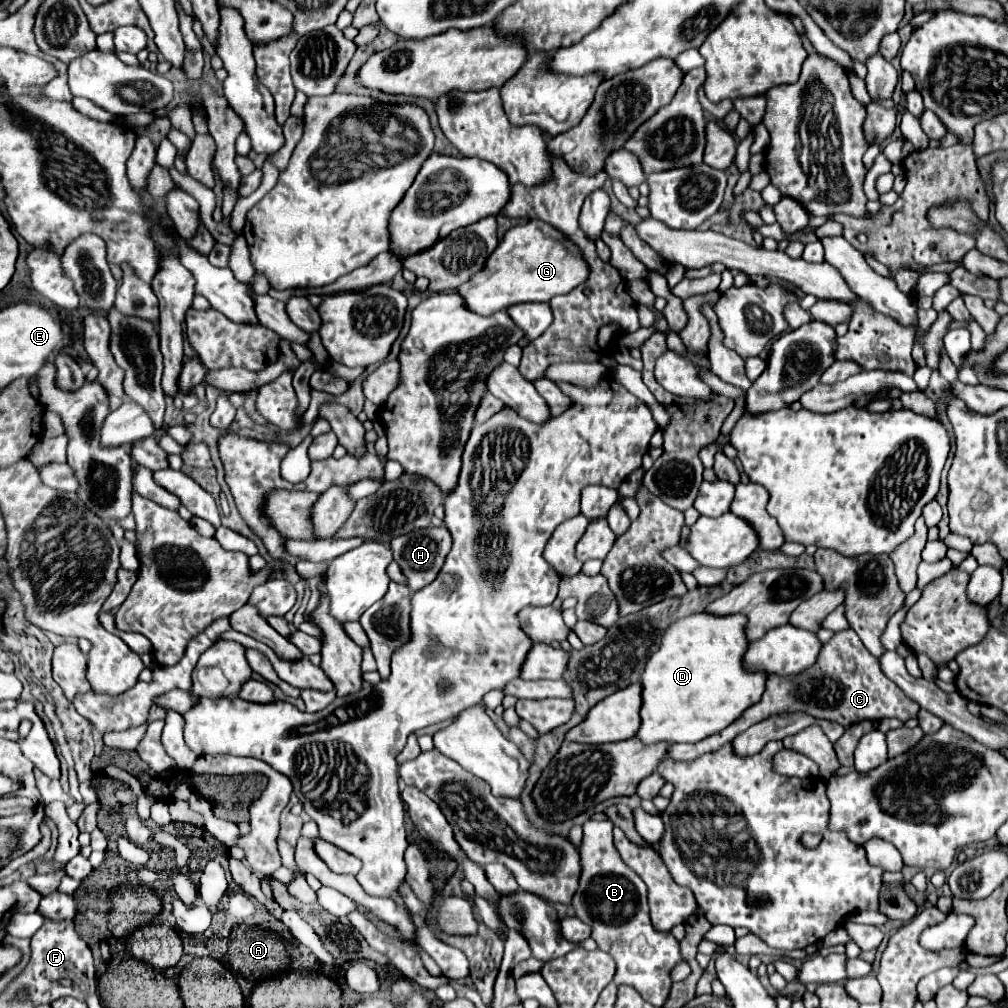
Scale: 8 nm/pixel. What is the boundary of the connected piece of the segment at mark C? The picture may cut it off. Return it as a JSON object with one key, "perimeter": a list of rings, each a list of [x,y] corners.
{"perimeter":[[[843,630],[843,632],[837,632],[835,638],[831,638],[823,646],[819,660],[811,668],[807,668],[799,674],[793,674],[793,676],[769,676],[767,688],[765,688],[761,700],[757,704],[749,706],[741,714],[741,718],[737,718],[731,726],[705,738],[703,742],[673,744],[669,750],[669,756],[673,760],[695,760],[701,754],[719,750],[721,746],[731,742],[737,734],[747,730],[751,724],[765,720],[769,714],[787,714],[787,712],[805,712],[819,720],[839,722],[841,726],[847,728],[861,720],[917,718],[919,704],[911,702],[911,698],[907,698],[903,694],[903,690],[899,690],[899,686],[895,686],[895,682],[891,682],[883,674],[879,660],[863,646],[863,642],[859,640],[859,636],[853,630]]]}

